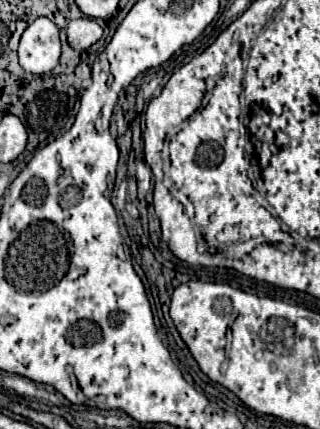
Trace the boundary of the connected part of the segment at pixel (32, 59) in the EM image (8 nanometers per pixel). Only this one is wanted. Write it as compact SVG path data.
M45 16L35 18L19 42L19 64L29 74L47 74L59 64L59 28Z

